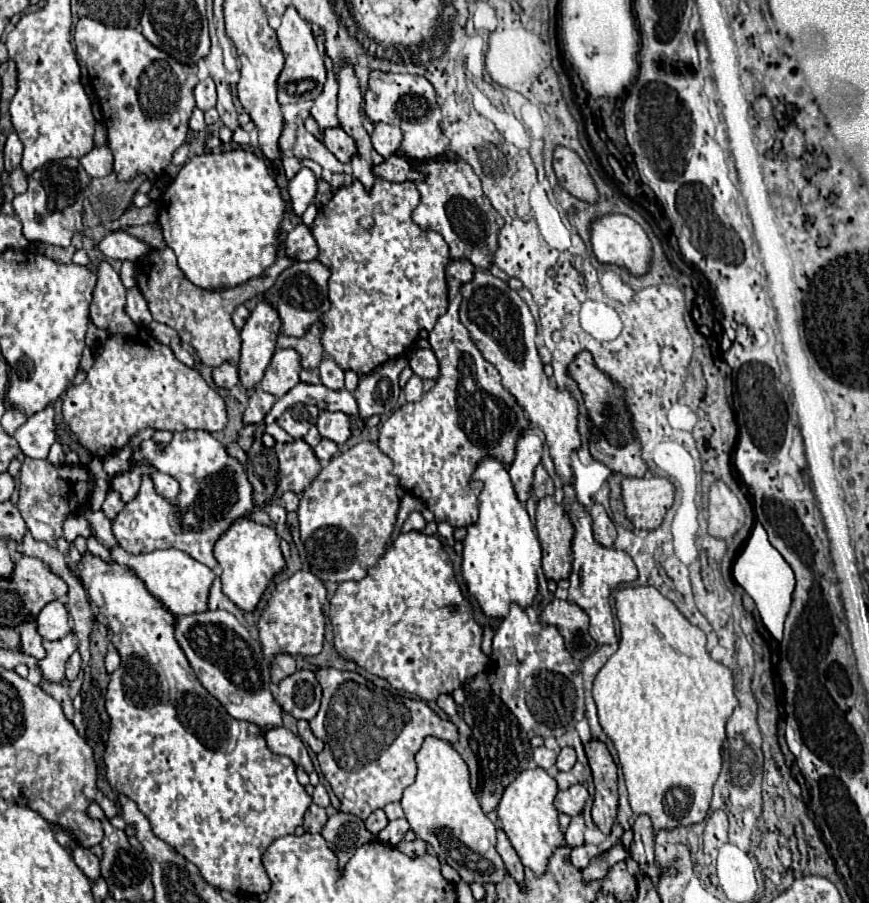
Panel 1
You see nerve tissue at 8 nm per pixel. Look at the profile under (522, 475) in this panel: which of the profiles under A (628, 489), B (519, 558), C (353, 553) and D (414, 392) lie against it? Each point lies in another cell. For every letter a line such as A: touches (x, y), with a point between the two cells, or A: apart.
A: apart
B: touches (513, 488)
C: apart
D: apart

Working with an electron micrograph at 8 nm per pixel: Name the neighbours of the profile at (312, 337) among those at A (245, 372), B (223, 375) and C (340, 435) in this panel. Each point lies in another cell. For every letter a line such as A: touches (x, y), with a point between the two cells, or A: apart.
A: touches (276, 340)
B: apart
C: apart

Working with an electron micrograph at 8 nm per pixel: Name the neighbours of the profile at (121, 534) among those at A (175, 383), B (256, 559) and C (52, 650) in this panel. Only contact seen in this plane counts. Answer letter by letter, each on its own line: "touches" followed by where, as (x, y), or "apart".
A: touches (193, 428)
B: touches (220, 537)
C: apart

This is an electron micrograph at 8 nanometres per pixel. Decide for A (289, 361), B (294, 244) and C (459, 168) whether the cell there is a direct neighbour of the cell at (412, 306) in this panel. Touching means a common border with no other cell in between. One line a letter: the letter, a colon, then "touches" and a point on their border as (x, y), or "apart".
A: apart
B: touches (315, 242)
C: touches (428, 228)

